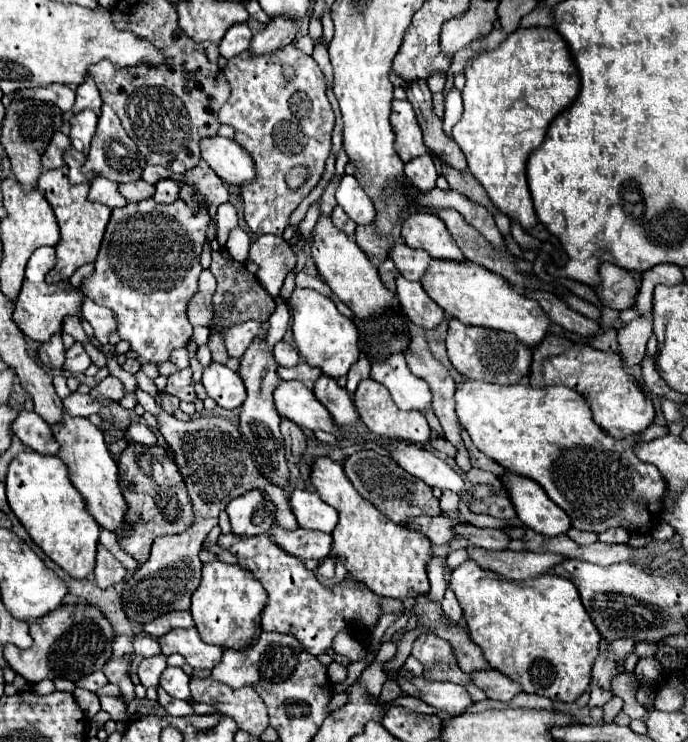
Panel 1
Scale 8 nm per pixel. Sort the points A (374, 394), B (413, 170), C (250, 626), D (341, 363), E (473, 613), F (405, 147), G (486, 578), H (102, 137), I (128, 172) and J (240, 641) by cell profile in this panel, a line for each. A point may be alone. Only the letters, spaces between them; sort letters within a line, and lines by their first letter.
A
B
C J
D
E G
F
H I

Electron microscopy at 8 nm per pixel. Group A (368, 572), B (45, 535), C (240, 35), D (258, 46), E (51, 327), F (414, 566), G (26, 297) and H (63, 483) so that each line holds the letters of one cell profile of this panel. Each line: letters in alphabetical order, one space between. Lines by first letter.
A F
B H
C
D
E G

